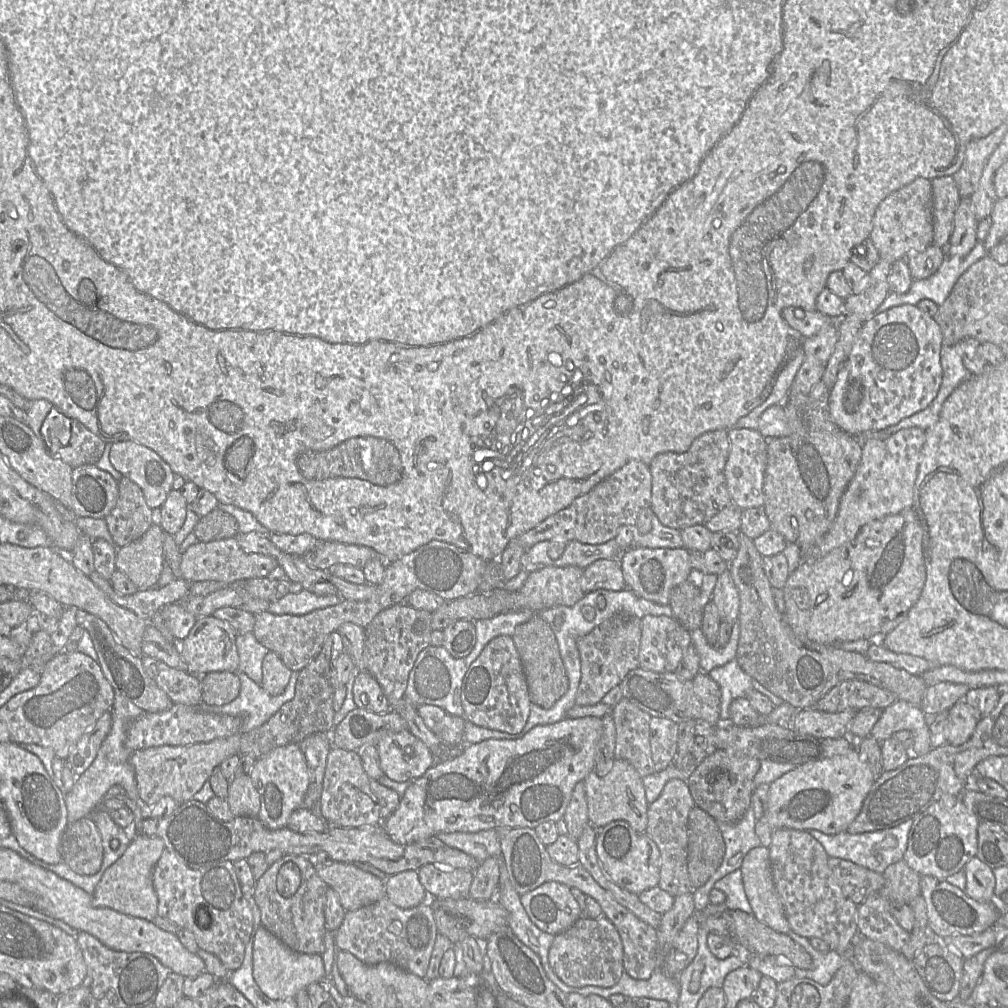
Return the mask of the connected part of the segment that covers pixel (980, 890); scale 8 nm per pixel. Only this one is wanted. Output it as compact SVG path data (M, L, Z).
M977 856L964 866L966 874L965 893L978 902L995 900L995 876L992 869Z

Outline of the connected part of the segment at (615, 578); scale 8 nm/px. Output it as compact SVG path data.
M619 557L598 559L583 569L581 589L586 594L597 589L626 588Z

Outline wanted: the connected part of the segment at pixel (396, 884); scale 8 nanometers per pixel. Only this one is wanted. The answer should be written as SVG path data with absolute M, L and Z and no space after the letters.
M408 870L389 876L385 881L386 897L396 906L409 909L420 905L426 890L419 881L418 873Z

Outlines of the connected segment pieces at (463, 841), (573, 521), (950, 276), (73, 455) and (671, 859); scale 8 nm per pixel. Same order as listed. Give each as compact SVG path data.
M495 829L476 833L439 833L436 836L446 845L470 855L479 864L483 863L487 858L501 858L502 855L500 841Z
M631 460L599 482L589 492L577 497L568 507L548 516L516 539L526 550L544 540L578 541L599 544L614 539L622 525L635 527L639 512L651 504L652 476L643 462Z
M976 242L973 249L964 257L945 255L938 270L928 278L913 280L909 290L898 294L889 292L884 301L876 308L875 314L891 307L912 304L922 299L930 299L938 306L949 296L958 278L975 262L987 255L983 243Z
M76 419L71 420L71 436L66 446L53 455L76 468L94 464L101 458L106 442Z
M669 780L659 797L648 805L645 833L654 841L660 852L660 880L658 886L672 897L693 893L688 868L688 815L695 806L686 781Z

